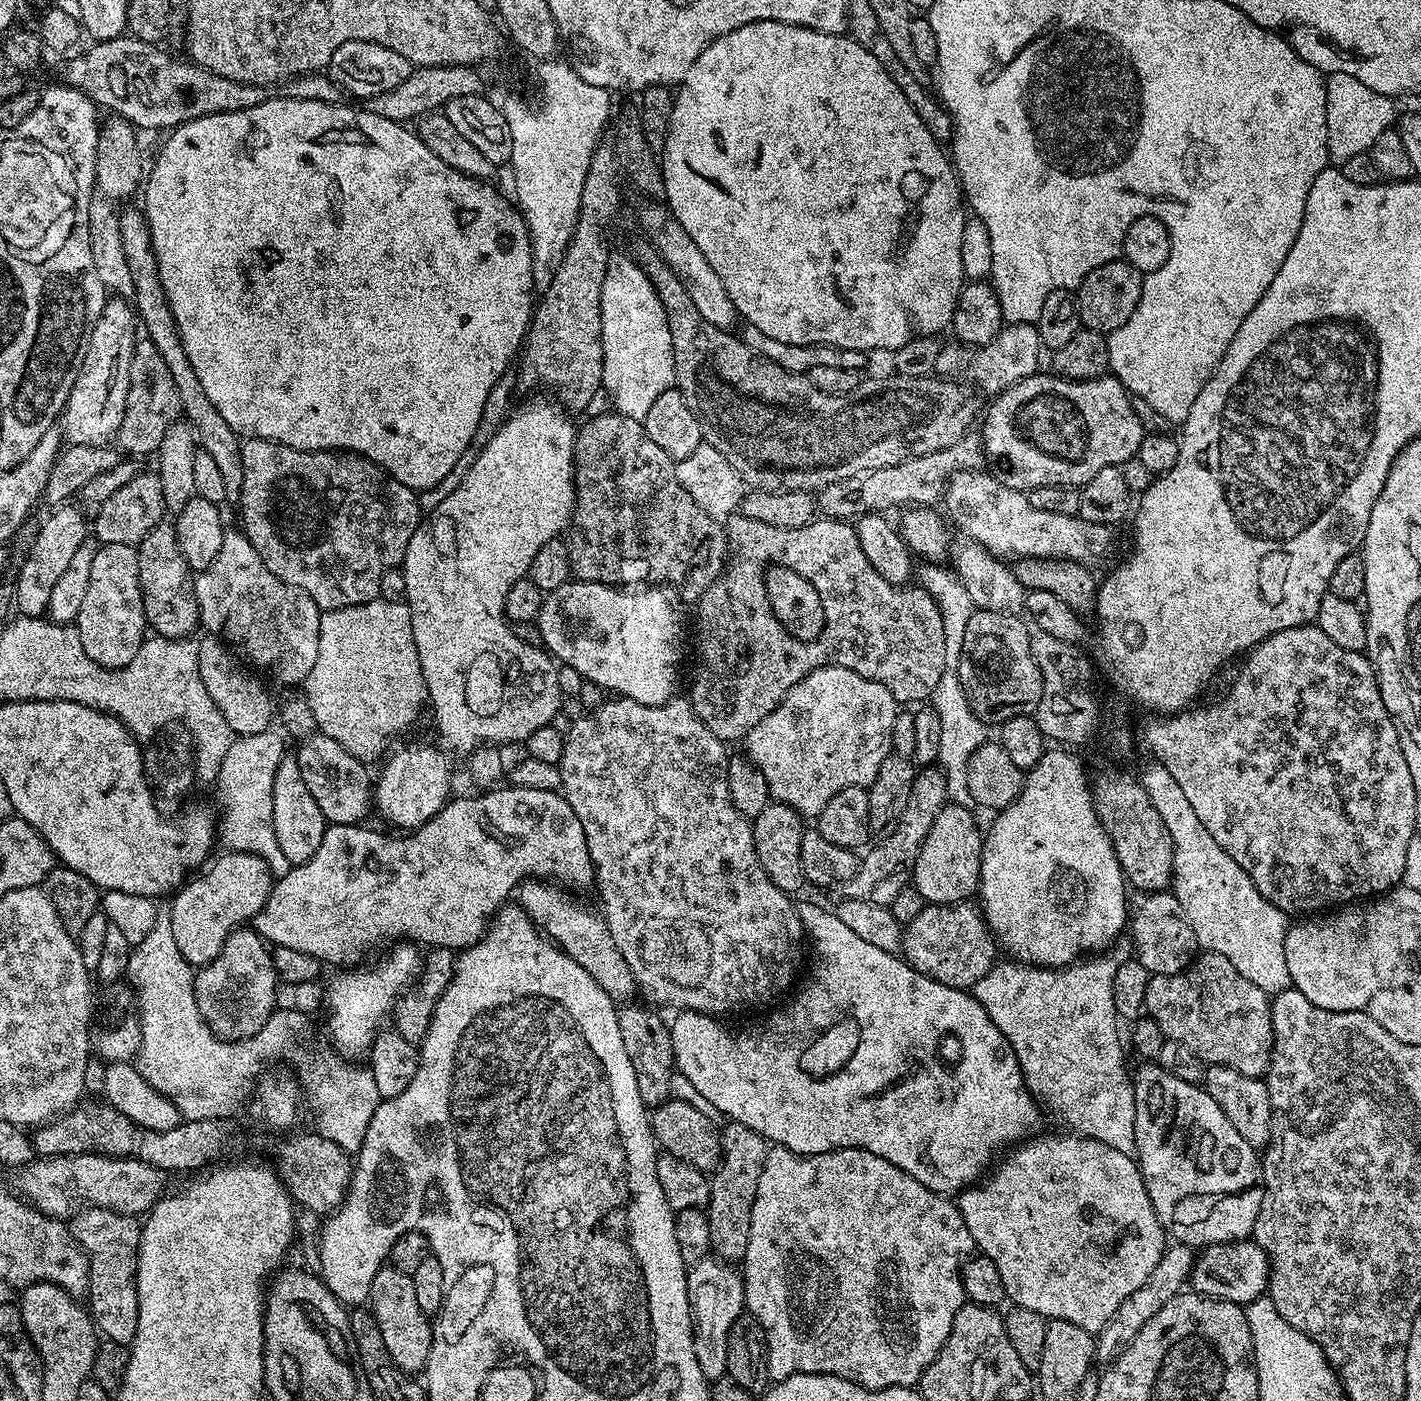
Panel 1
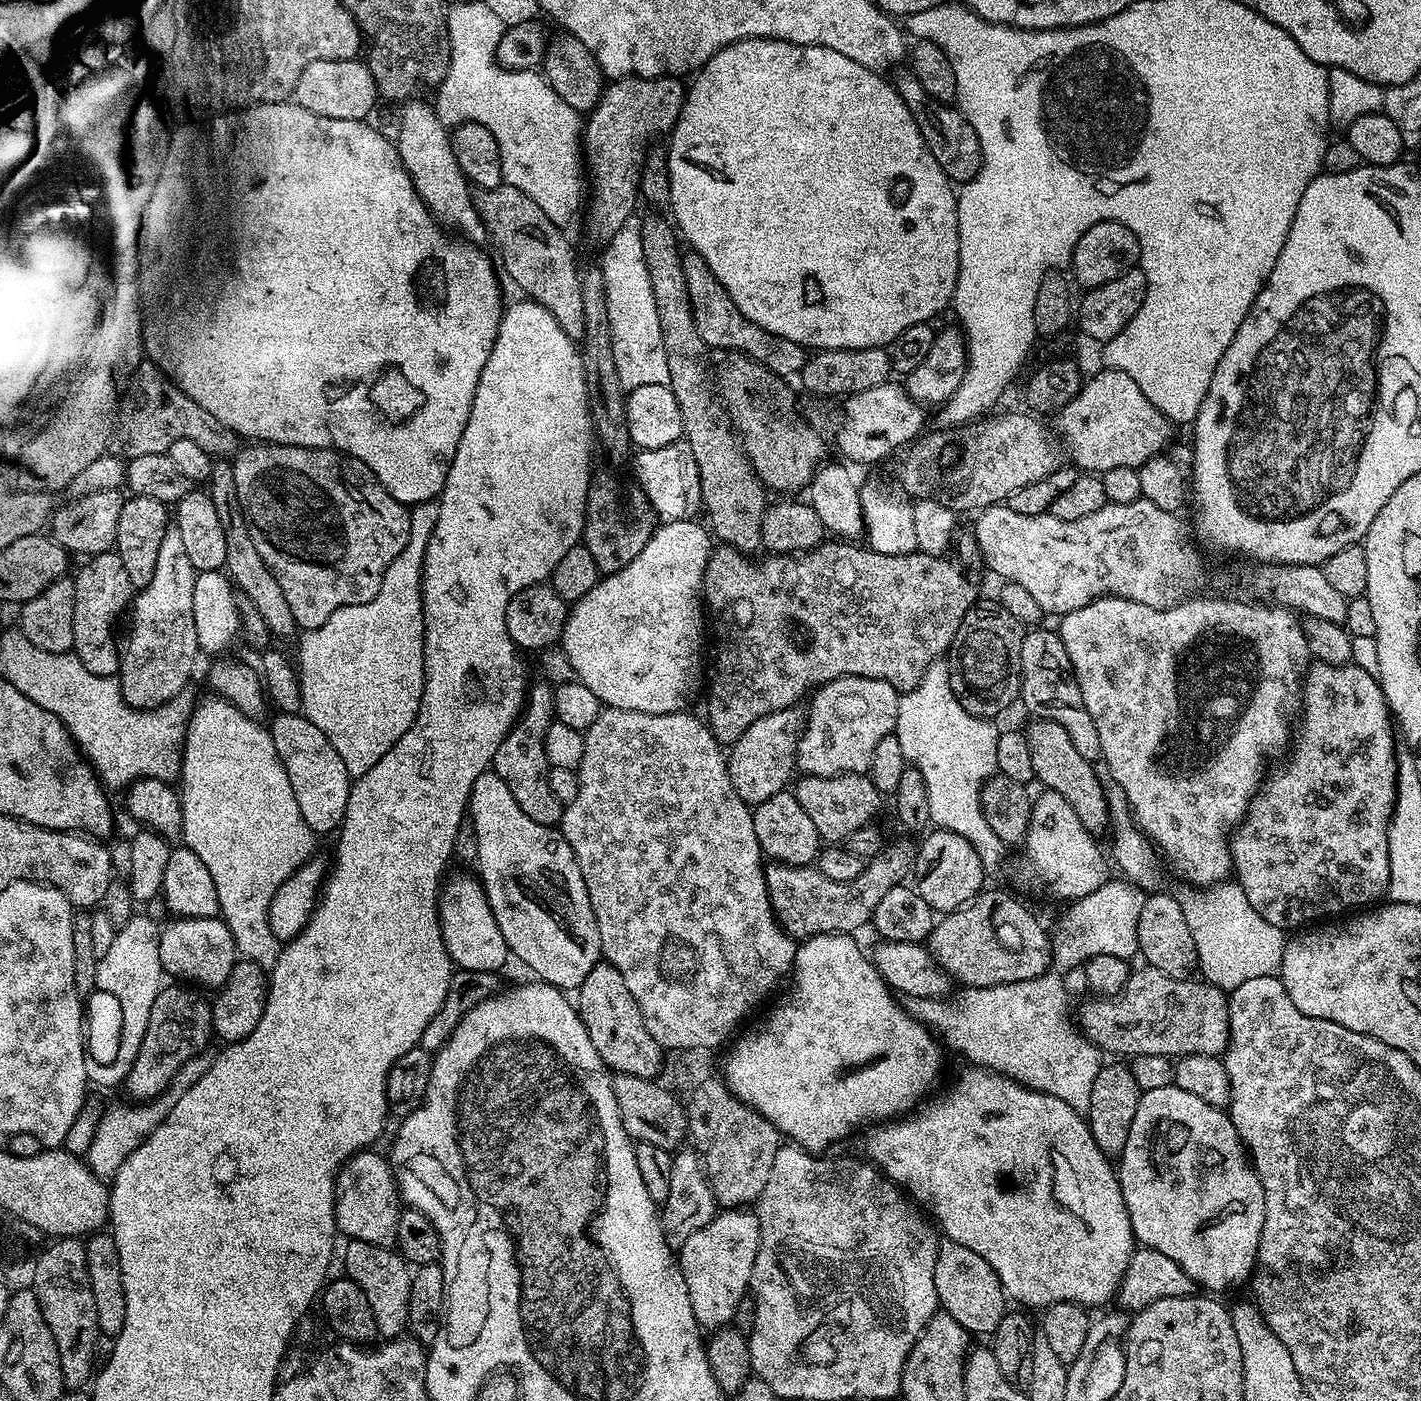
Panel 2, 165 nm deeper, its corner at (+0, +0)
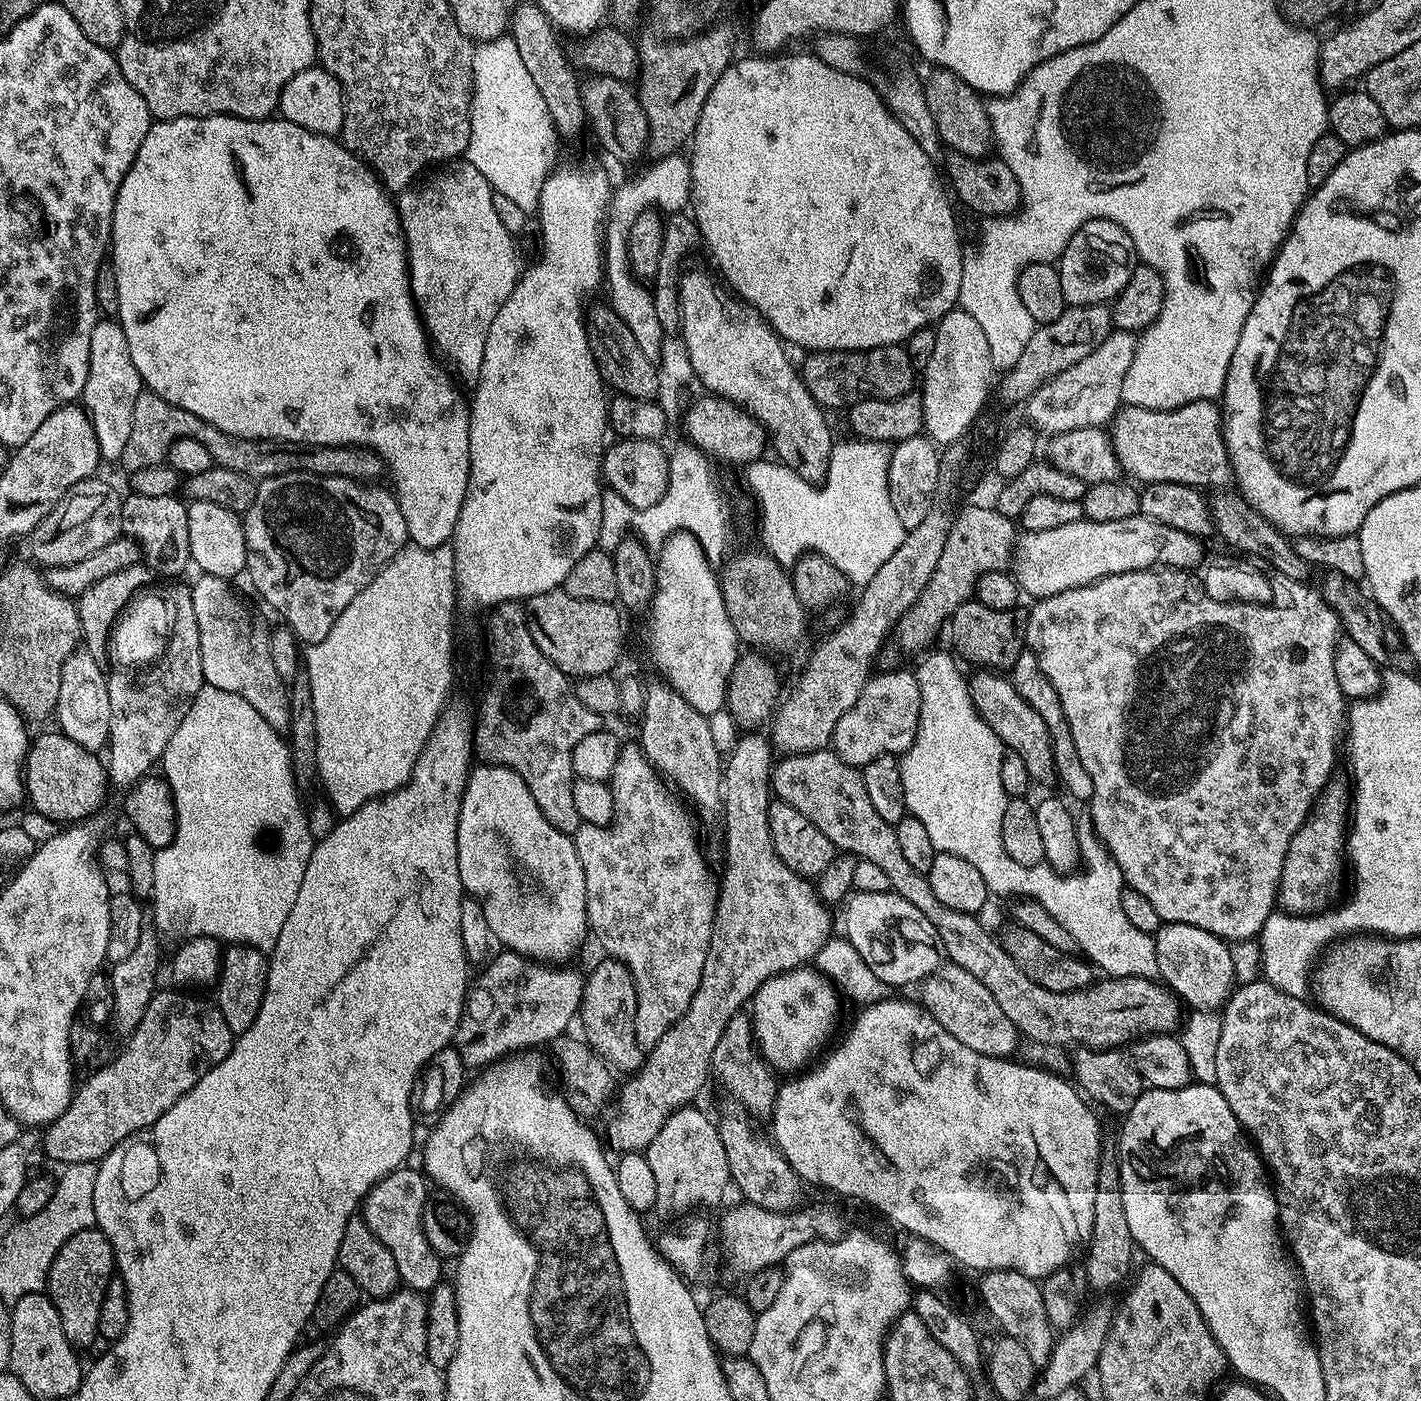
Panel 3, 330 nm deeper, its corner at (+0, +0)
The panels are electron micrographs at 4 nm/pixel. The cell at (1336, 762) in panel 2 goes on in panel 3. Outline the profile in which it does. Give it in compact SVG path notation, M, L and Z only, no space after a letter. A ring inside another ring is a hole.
M1336 778L1325 786L1313 804L1312 811L1304 820L1303 826L1294 834L1286 850L1286 860L1276 890L1279 907L1285 912L1307 915L1325 911L1333 903L1332 895L1339 890L1340 879L1346 876L1346 833L1350 827L1350 788L1347 783L1345 784Z

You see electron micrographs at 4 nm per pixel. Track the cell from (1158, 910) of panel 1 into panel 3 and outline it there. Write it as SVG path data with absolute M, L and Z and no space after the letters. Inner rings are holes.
M1182 922L1161 923L1154 933L1154 954L1159 979L1189 1009L1223 1009L1237 983L1236 964L1232 961L1232 952L1228 948L1231 947L1225 941L1206 930L1198 930L1198 926L1186 926Z

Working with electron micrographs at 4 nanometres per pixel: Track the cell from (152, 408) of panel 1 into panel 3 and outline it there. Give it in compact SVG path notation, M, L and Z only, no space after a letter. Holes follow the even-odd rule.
M141 390L134 402L130 438L126 438L126 446L122 446L119 467L124 467L125 473L131 474L146 466L165 463L170 446L178 438L194 438L197 442L202 442L202 446L206 446L207 452L210 453L215 467L246 474L246 478L254 482L281 476L287 472L309 472L315 476L345 476L361 482L376 482L379 481L376 479L386 472L386 465L380 455L368 448L285 444L279 440L238 438L218 430L218 426L210 426L210 422L190 414L190 410L182 410L147 390Z

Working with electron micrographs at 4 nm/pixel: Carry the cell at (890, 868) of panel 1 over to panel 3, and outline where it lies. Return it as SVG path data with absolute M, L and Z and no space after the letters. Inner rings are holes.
M756 730L749 731L744 734L744 737L737 742L732 748L732 753L727 753L726 763L724 765L724 810L722 813L722 825L724 824L724 873L718 879L718 891L716 893L716 912L714 913L714 922L712 923L712 933L710 934L710 942L706 950L706 962L702 966L702 978L698 982L698 990L694 994L694 998L690 1002L690 1006L682 1014L682 1018L678 1018L670 1026L670 1030L666 1030L666 1034L662 1034L662 1038L658 1038L658 1042L645 1055L643 1064L627 1077L628 1080L624 1085L619 1085L618 1095L615 1097L614 1105L616 1104L616 1113L608 1120L608 1140L607 1143L617 1148L617 1153L625 1152L644 1152L650 1146L650 1142L654 1142L654 1138L658 1138L658 1130L662 1130L662 1126L670 1119L677 1109L691 1105L692 1100L704 1088L704 1083L708 1080L708 1071L713 1071L714 1065L711 1062L711 1055L714 1054L714 1046L718 1043L718 1038L722 1037L722 1032L726 1028L726 1024L730 1022L736 1012L741 1011L745 1007L746 1002L751 1001L755 992L761 988L764 983L772 976L777 976L783 972L789 972L795 968L805 967L817 954L818 950L825 944L833 935L832 916L828 913L829 905L821 900L817 892L817 885L813 883L809 877L799 876L794 870L790 870L790 866L786 866L786 862L782 862L782 858L778 858L778 854L772 845L770 838L770 806L774 799L772 787L772 770L774 767L774 749L771 739L767 735L759 736L761 733Z

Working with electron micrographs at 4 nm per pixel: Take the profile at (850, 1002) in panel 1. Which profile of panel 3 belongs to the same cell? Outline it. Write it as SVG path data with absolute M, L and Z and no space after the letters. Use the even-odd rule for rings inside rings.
M812 966L770 977L750 1001L752 1035L763 1063L777 1073L799 1073L837 1035L840 1000L842 996L836 985Z

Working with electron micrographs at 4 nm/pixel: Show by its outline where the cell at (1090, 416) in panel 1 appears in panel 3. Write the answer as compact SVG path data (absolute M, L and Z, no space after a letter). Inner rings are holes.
M1211 400L1190 402L1174 410L1146 410L1145 408L1121 407L1110 424L1114 454L1125 473L1140 479L1141 485L1154 482L1178 482L1201 490L1227 489L1233 483L1232 463L1224 444L1222 408Z

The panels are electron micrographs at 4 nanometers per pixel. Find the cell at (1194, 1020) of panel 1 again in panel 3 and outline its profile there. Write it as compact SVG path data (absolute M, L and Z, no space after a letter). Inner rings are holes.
M832 750L785 755L781 760L784 761L781 764L779 761L772 770L771 789L775 799L794 806L798 814L806 814L806 818L810 818L840 852L851 852L857 858L881 867L890 877L892 891L920 910L936 927L943 955L951 963L962 966L966 974L974 974L974 978L994 994L994 1002L998 1002L1002 1014L1014 1022L1016 1031L1025 1041L1057 1046L1073 1043L1085 1048L1116 1050L1131 1045L1141 1036L1151 1036L1153 1032L1172 1034L1181 1027L1181 1001L1171 988L1155 979L1113 976L1097 979L1089 988L1077 992L1055 992L1026 978L1003 943L984 929L979 915L950 910L950 906L938 902L934 890L930 890L927 875L914 870L914 866L902 858L895 827L874 810L866 795L861 769L853 768Z

